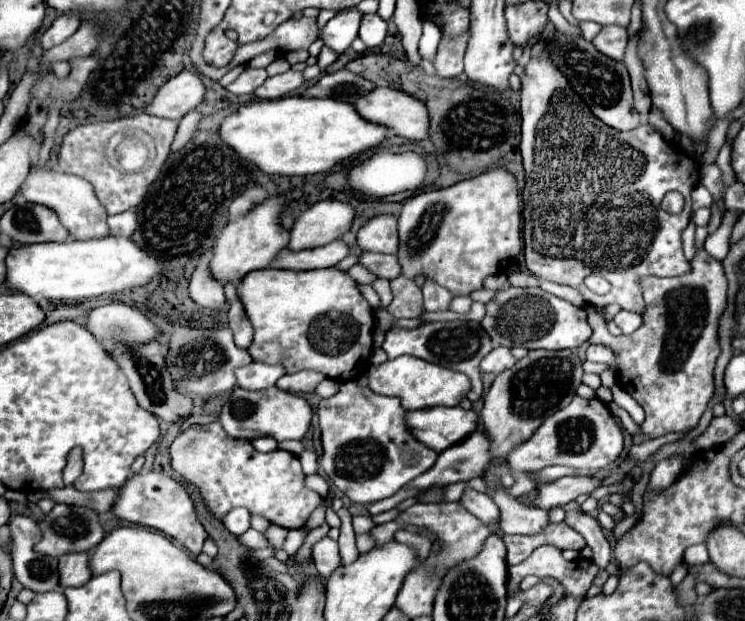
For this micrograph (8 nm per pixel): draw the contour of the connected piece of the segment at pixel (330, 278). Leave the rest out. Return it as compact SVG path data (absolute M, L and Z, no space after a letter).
M252 270L240 282L238 294L254 326L254 340L248 348L252 360L282 362L288 374L314 370L334 380L354 380L368 370L374 310L358 290L358 282L344 270Z

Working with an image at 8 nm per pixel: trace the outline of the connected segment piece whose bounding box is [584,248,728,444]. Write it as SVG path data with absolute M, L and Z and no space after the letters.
M700 248L692 258L692 272L678 276L678 278L658 278L658 276L646 276L640 278L638 284L642 286L644 300L646 300L646 312L642 314L644 324L630 336L612 336L606 328L604 318L598 310L584 306L592 336L588 344L602 344L610 348L616 356L616 368L618 368L618 382L620 386L644 408L646 420L640 424L640 432L632 434L634 444L644 444L648 440L654 440L658 436L664 436L668 432L680 432L690 430L698 424L700 416L706 410L706 404L714 392L714 378L712 370L716 364L716 358L720 354L718 346L718 318L722 316L726 308L726 292L728 292L728 280L722 268L722 262L712 258L704 248Z

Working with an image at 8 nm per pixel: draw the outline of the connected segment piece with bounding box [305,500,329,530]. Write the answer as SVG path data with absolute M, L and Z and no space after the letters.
M324 500L323 503L310 515L305 526L308 526L308 528L312 530L322 525L325 522L325 513L328 506L328 501Z

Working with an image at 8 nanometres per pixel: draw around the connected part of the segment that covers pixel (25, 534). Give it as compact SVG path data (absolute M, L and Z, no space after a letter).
M14 516L10 520L10 530L14 534L14 574L16 580L32 592L52 592L58 586L58 560L42 556L34 550L42 530L36 520L28 516Z

